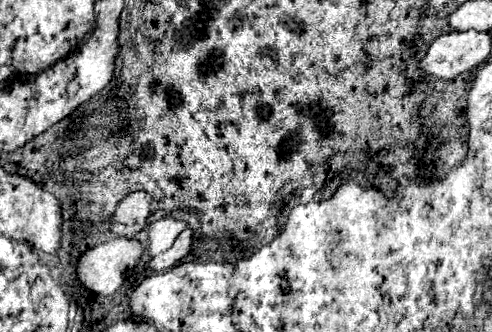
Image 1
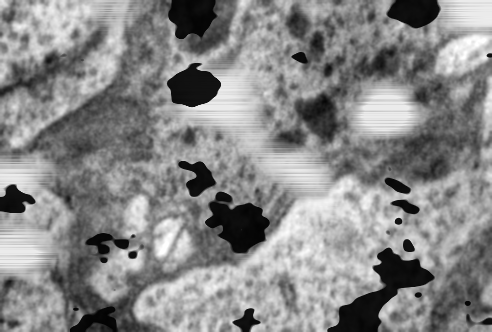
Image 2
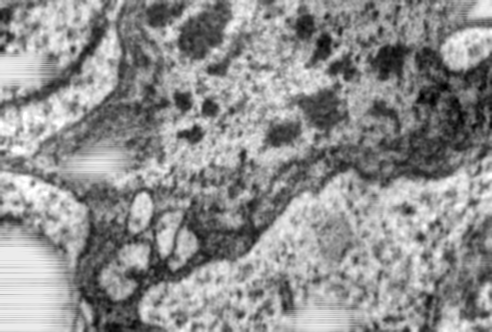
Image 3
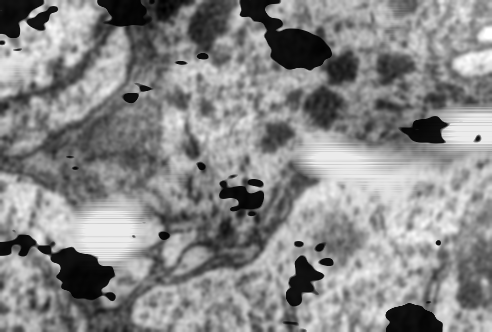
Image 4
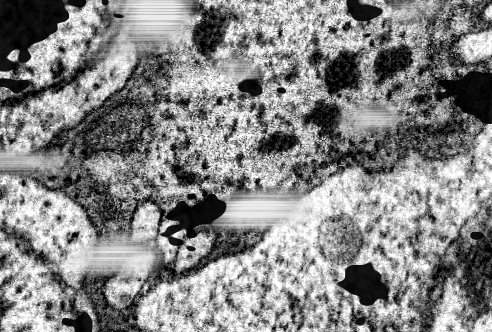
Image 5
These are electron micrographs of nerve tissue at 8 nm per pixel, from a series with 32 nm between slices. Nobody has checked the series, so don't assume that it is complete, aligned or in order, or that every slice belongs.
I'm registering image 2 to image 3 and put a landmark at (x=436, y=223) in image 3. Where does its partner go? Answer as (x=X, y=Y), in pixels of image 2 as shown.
(x=441, y=222)

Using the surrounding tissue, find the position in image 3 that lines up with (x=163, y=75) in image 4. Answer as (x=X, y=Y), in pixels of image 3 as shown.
(x=161, y=81)

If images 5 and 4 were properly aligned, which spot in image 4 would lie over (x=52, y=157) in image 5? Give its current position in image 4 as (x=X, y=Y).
(x=53, y=158)

